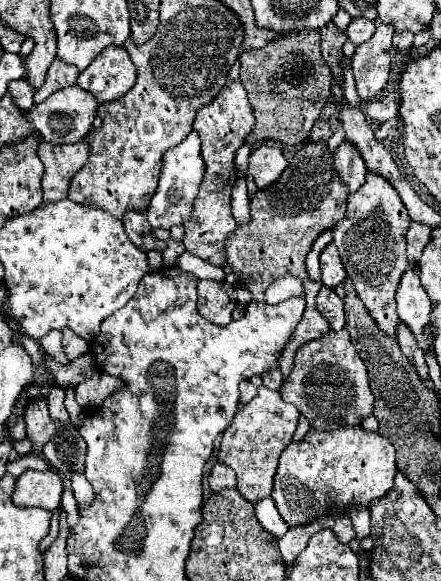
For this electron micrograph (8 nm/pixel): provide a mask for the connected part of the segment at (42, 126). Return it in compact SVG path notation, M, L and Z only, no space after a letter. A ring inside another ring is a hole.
M70 86L70 88L58 90L52 96L48 96L46 102L28 110L26 116L48 142L74 144L74 142L80 142L88 134L88 130L92 128L92 122L96 118L96 110L98 110L98 100L92 98L92 94L84 92L80 86Z

